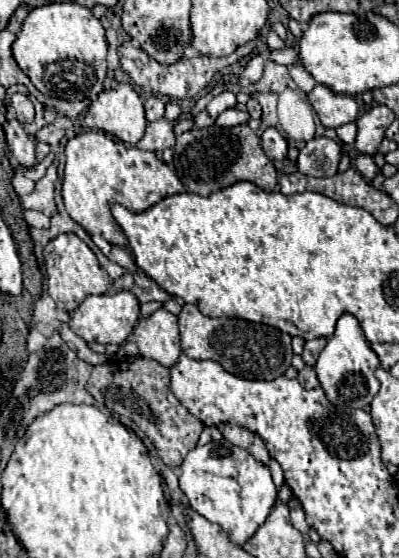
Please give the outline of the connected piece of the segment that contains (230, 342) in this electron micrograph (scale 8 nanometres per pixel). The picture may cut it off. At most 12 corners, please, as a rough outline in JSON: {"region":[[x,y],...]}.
{"region":[[179,313],[181,349],[253,381],[291,367],[291,335]]}

